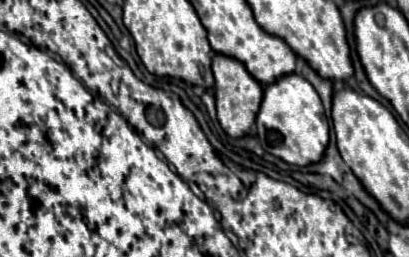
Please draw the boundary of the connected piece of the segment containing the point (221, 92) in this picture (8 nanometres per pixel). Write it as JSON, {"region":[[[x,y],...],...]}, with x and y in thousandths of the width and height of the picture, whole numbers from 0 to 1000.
{"region":[[[523,214],[518,276],[523,276],[523,307],[528,307],[533,471],[562,533],[587,541],[616,510],[621,455],[631,440],[631,409],[641,401],[641,331],[601,276],[601,261],[587,237],[553,222],[553,214]]]}

